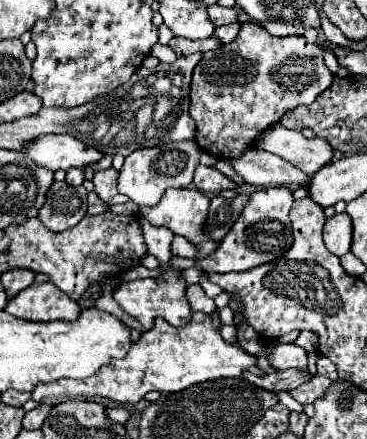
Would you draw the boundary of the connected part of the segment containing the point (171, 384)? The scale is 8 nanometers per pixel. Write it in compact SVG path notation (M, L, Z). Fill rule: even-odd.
M197 311L193 313L187 327L173 327L163 319L155 319L153 329L141 333L139 341L131 343L131 349L123 359L111 359L111 363L103 365L97 375L83 381L61 379L55 385L49 385L49 395L71 399L103 397L119 405L135 405L149 391L177 393L195 383L239 377L245 369L255 373L259 371L255 367L255 357L245 353L241 347L227 343L211 325L211 317Z

